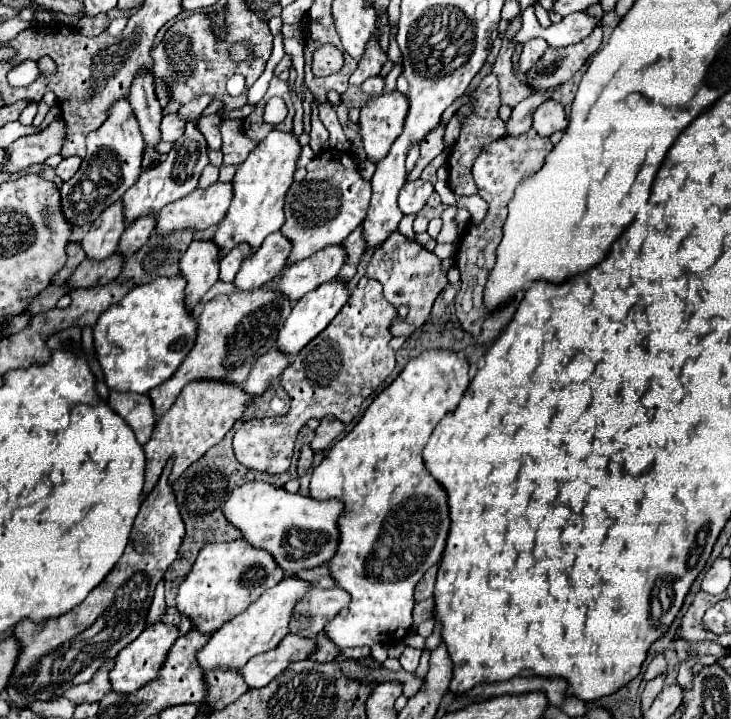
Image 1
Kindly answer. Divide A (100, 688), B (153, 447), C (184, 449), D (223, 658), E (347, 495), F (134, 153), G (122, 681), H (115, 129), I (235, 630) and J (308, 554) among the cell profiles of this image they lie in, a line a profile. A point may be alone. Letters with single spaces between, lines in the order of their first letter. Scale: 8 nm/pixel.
A
B C
D I
E
F H
G
J

